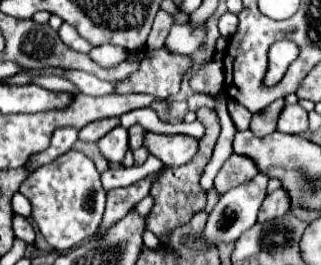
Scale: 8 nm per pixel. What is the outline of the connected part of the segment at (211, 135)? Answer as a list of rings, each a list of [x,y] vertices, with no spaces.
[[[198,110],[196,116],[200,118],[200,122],[204,124],[206,128],[206,134],[200,138],[200,152],[188,162],[188,164],[182,164],[182,166],[172,166],[172,168],[162,168],[150,188],[150,196],[154,198],[154,206],[150,210],[150,214],[146,216],[146,228],[150,232],[154,232],[164,244],[168,242],[168,232],[186,224],[194,212],[198,212],[200,208],[204,208],[206,204],[206,194],[204,190],[198,186],[198,180],[204,172],[204,166],[208,164],[210,156],[212,156],[212,148],[218,140],[218,134],[220,134],[220,124],[218,124],[218,116],[214,110]]]

